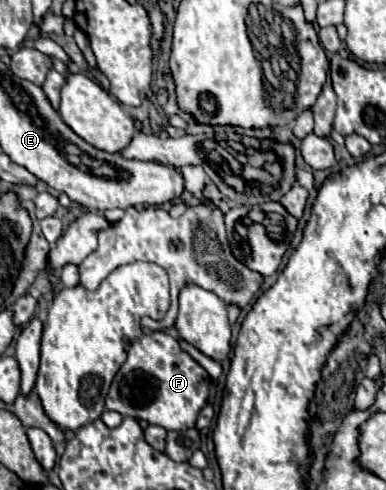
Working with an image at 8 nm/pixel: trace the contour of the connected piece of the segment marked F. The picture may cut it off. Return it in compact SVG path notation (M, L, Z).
M154 331L136 341L130 341L128 359L112 381L106 407L118 411L124 417L160 425L166 431L184 431L194 427L200 409L206 405L208 389L208 373L204 373L204 369L186 351L180 349L174 337L164 331Z

